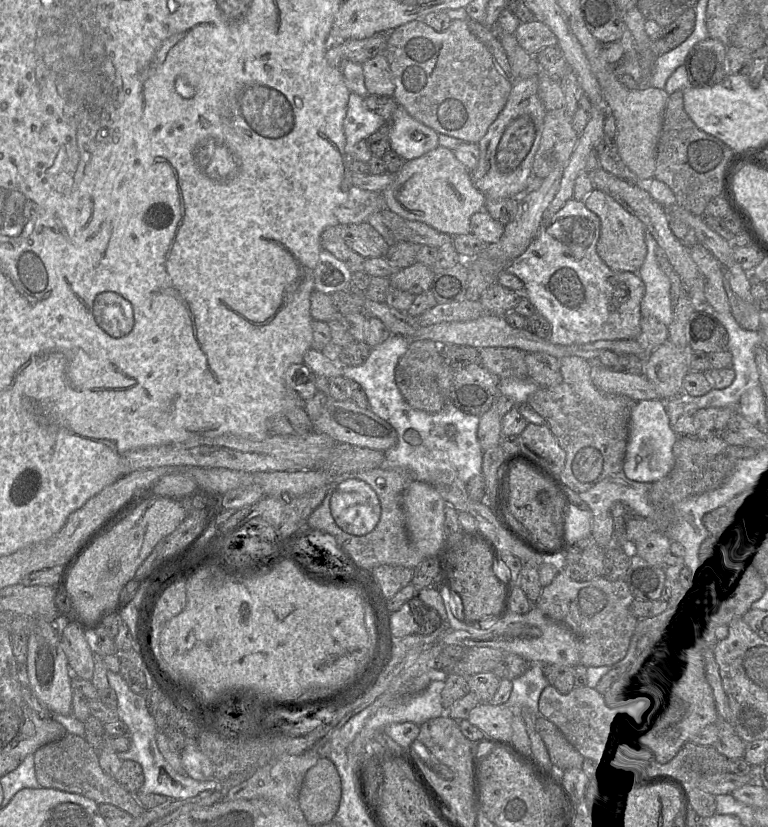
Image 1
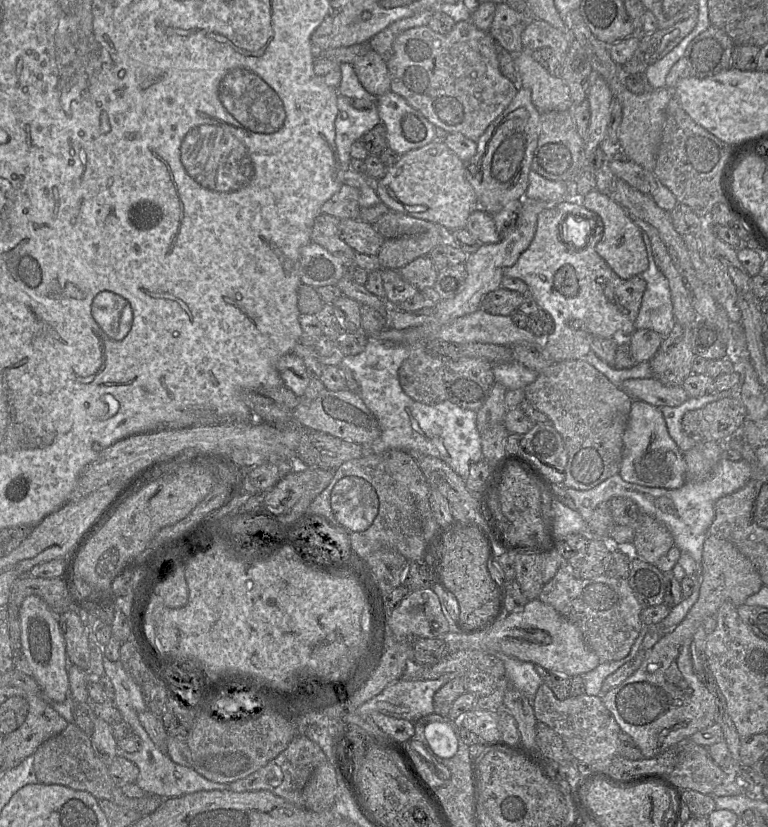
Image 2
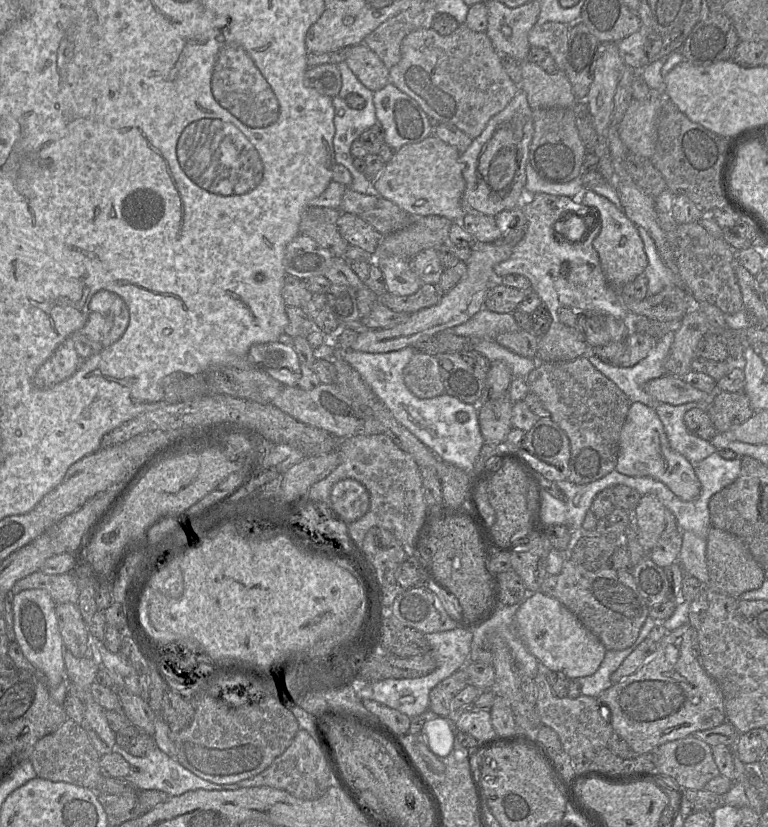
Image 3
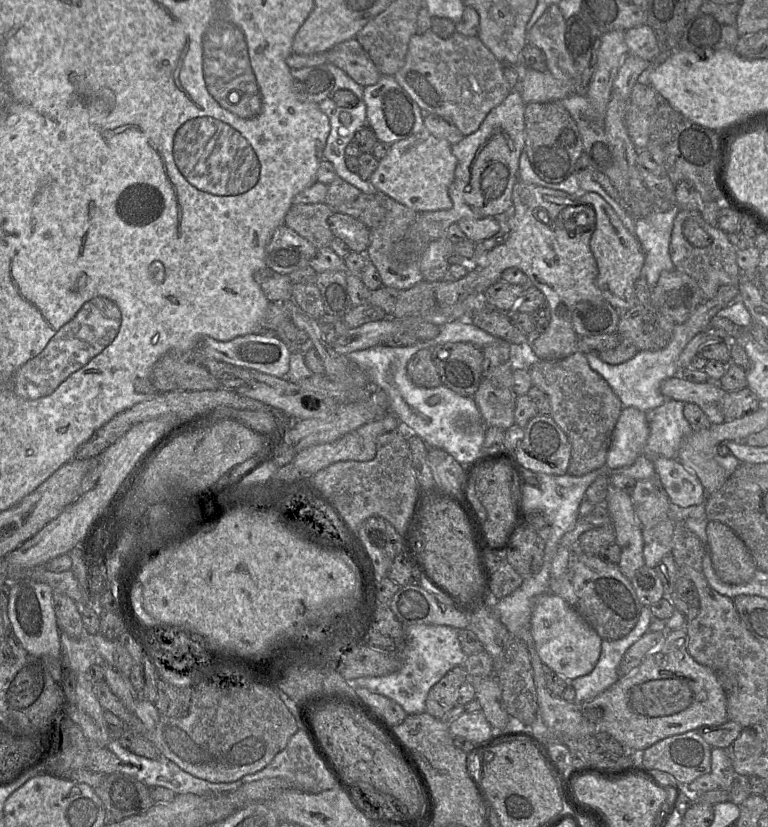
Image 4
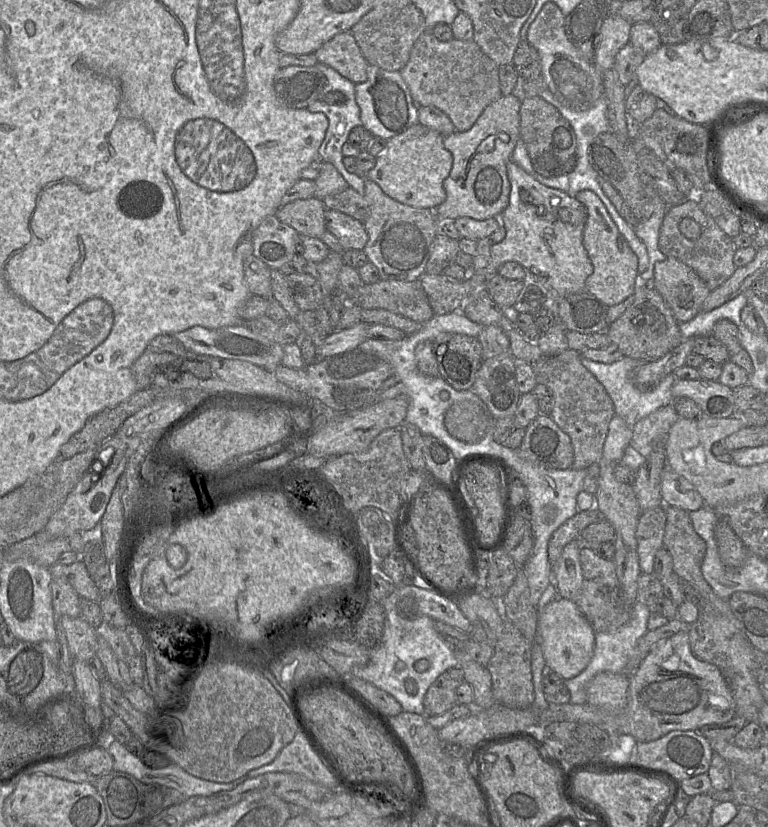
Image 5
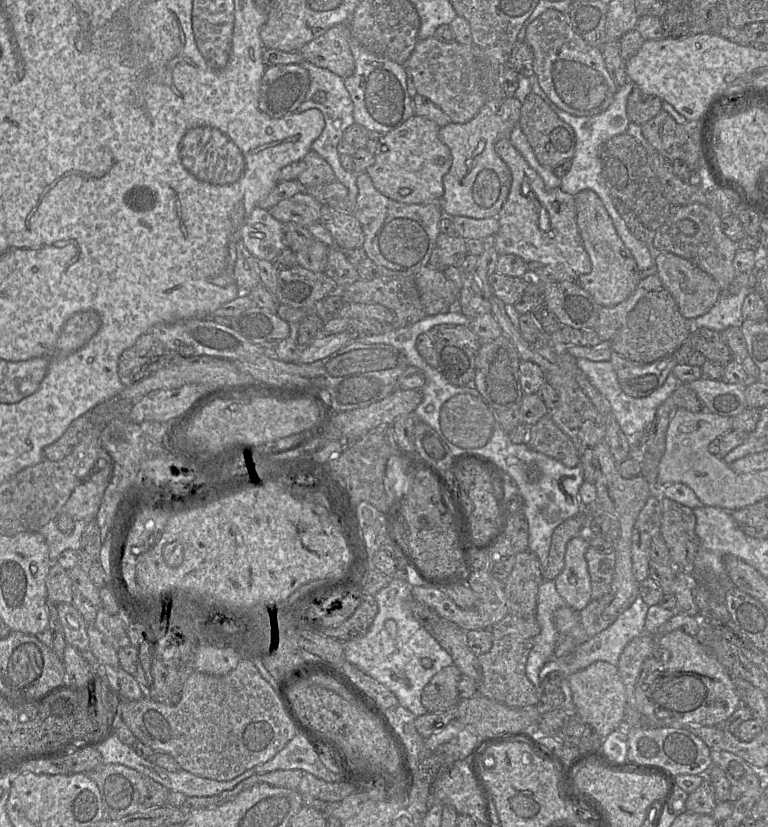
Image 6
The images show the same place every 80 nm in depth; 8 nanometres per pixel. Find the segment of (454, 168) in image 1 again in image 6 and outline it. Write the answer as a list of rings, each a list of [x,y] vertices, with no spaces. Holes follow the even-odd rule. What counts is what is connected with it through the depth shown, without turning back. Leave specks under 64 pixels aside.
[[[415,114],[384,135],[383,151],[366,170],[381,194],[404,204],[439,203],[444,193],[443,178],[452,165],[451,151],[440,140],[439,129],[434,121]]]

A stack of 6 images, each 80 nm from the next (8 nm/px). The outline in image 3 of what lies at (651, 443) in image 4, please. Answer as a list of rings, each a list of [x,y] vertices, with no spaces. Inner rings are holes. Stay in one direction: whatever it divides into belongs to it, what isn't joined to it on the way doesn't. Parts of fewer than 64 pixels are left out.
[[[689,402],[678,406],[659,403],[654,409],[663,423],[667,438],[673,450],[697,464],[717,452],[707,440],[692,433],[684,422],[685,413],[692,408],[707,408],[707,404]]]

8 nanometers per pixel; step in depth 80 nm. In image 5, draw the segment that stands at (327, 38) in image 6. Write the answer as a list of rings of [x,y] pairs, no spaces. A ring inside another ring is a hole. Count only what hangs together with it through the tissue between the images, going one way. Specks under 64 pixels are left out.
[[[351,31],[335,35],[314,52],[319,63],[335,69],[354,84],[367,80],[368,62]]]

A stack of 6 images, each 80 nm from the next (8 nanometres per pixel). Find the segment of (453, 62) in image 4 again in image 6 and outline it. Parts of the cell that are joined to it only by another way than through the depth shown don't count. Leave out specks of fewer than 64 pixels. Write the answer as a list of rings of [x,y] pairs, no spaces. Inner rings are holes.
[[[432,36],[416,43],[403,66],[407,76],[412,78],[417,93],[441,108],[453,123],[469,122],[487,102],[472,45],[456,41],[442,43]]]

